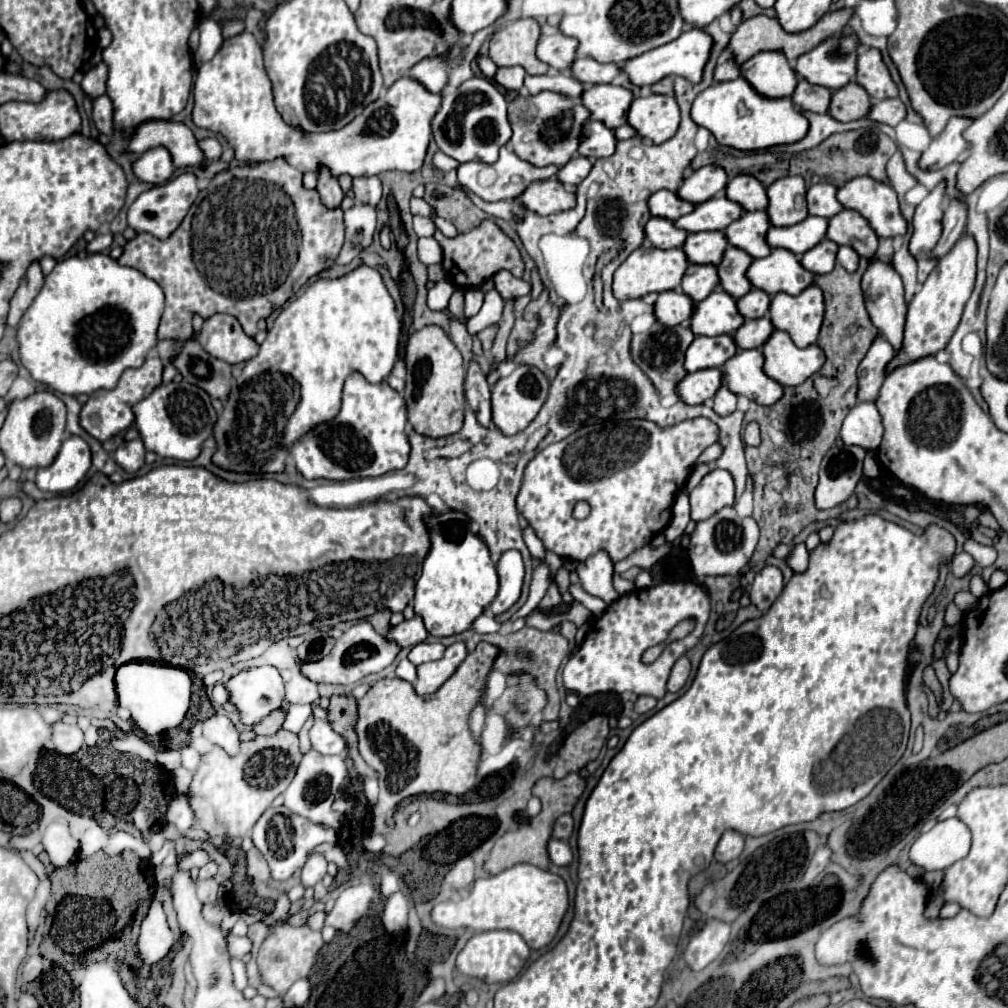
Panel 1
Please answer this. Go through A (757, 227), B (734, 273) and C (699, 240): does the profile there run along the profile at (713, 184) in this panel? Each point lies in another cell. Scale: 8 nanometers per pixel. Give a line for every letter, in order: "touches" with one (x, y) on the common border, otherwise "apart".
A: apart
B: apart
C: apart

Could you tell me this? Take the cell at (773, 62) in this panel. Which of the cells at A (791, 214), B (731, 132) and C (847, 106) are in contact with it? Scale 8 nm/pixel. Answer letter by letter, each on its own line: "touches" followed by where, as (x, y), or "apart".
A: apart
B: touches (759, 93)
C: apart

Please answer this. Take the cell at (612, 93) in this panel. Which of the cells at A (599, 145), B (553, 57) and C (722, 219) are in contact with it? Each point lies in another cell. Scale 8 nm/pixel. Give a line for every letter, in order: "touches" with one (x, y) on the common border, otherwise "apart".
A: touches (602, 123)
B: apart
C: apart

